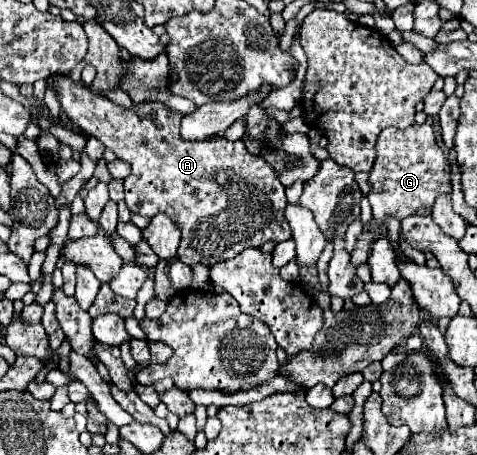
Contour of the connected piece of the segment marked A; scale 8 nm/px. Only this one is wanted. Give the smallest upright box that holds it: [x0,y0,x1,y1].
[46,73,292,265]

